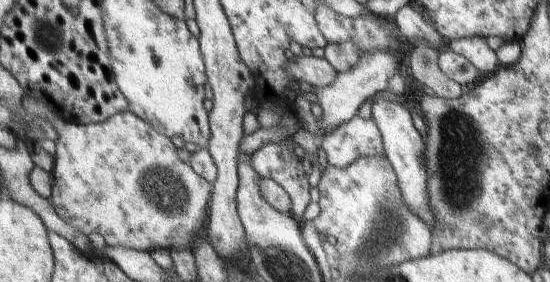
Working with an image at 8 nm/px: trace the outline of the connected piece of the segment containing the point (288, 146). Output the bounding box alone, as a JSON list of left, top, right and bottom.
[252,135,315,222]

